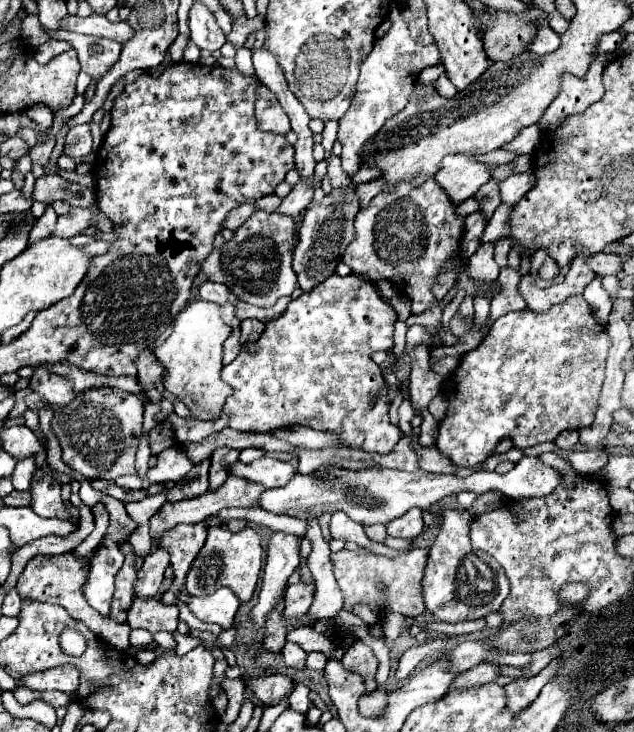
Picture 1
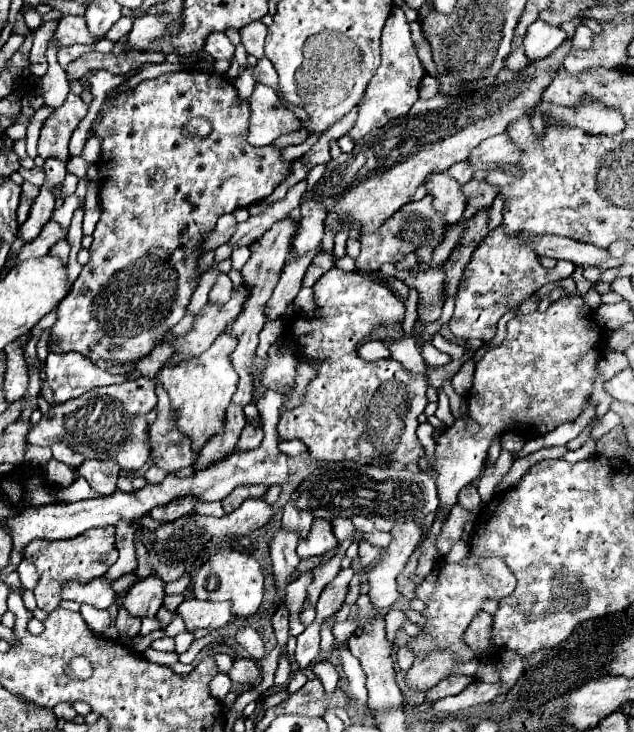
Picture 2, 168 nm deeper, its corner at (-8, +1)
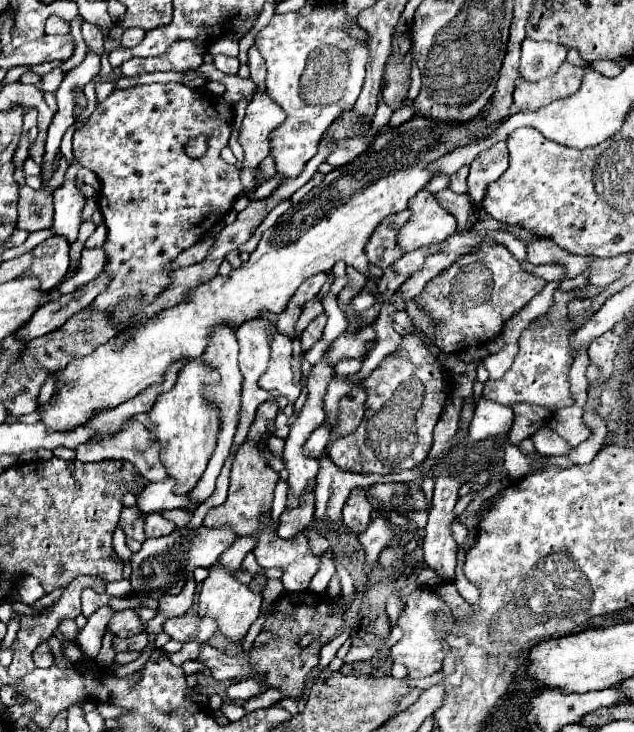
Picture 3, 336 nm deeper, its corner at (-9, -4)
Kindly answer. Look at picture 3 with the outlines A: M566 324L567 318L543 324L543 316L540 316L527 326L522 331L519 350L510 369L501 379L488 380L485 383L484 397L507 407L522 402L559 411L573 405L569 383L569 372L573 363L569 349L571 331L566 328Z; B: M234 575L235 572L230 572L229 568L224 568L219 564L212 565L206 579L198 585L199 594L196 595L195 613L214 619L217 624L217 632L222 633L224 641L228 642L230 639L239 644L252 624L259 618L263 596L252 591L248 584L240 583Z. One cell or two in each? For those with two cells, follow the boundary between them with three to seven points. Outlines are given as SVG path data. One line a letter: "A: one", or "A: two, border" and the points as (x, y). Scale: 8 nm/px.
A: one
B: one

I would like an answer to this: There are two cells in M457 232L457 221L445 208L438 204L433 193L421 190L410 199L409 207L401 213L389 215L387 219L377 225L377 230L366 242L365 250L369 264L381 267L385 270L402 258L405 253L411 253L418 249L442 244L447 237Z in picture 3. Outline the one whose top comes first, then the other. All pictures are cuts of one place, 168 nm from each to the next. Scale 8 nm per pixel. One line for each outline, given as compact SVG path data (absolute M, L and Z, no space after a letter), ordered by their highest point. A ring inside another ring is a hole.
M421 190L416 193L407 208L411 215L397 236L398 246L403 254L442 244L447 237L457 232L456 218L445 211L429 191Z
M407 208L401 213L389 215L387 219L377 225L377 230L374 230L374 234L365 245L369 264L385 270L402 258L403 251L398 246L397 236L410 215Z

